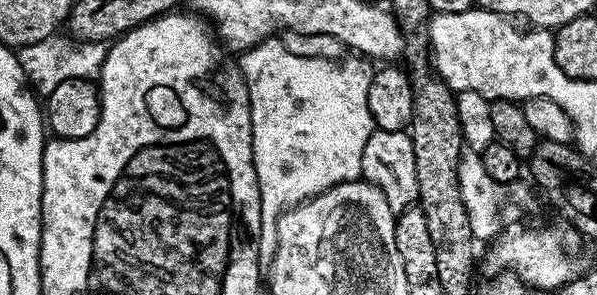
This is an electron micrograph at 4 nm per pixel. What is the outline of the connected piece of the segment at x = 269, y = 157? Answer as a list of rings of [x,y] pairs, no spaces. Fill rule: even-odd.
[[[274,36],[259,42],[251,50],[241,51],[240,65],[248,88],[252,152],[260,188],[262,231],[258,241],[258,256],[263,263],[268,264],[273,260],[278,247],[278,217],[285,210],[315,198],[328,188],[362,178],[364,144],[368,144],[368,136],[372,136],[376,128],[372,112],[368,112],[368,84],[374,70],[371,63],[362,56],[346,56],[341,61],[296,56],[288,52],[282,41]]]

